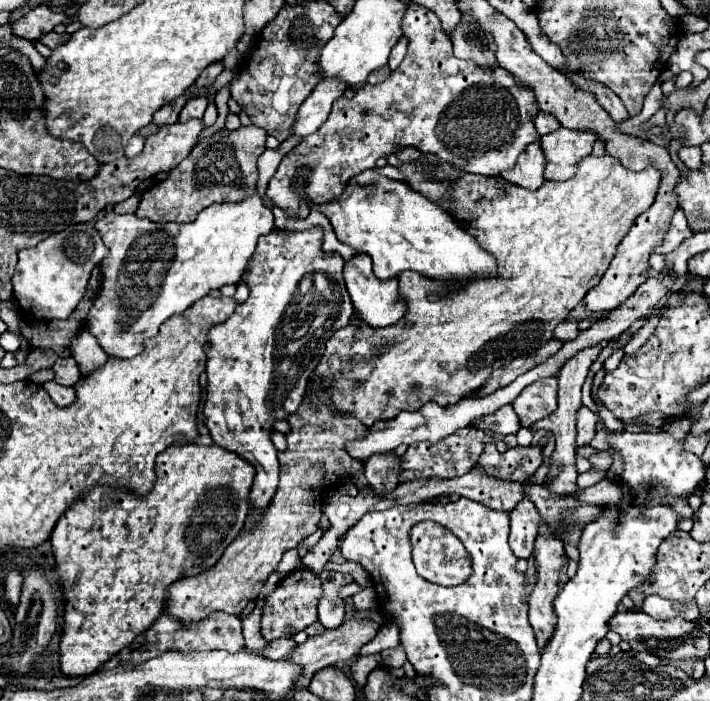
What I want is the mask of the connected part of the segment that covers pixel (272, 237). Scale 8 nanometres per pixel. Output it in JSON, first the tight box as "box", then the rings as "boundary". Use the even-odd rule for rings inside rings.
{"box":[203,226,353,510],"boundary":[[[319,226],[312,227],[308,230],[273,230],[271,234],[259,238],[257,242],[257,250],[255,254],[251,256],[249,264],[247,264],[247,270],[243,274],[243,282],[249,286],[249,298],[233,312],[233,316],[229,316],[223,324],[217,324],[209,330],[209,348],[207,348],[207,398],[205,398],[205,406],[203,406],[203,416],[205,416],[205,426],[209,428],[209,434],[213,438],[213,442],[217,446],[223,446],[239,456],[243,456],[247,462],[251,462],[257,470],[255,474],[255,480],[253,480],[253,488],[251,488],[251,506],[255,510],[259,510],[259,506],[267,506],[267,502],[271,500],[271,494],[275,494],[275,486],[279,482],[279,462],[277,462],[277,450],[269,438],[269,432],[273,430],[273,422],[279,420],[279,418],[285,418],[287,414],[295,412],[307,392],[307,382],[309,382],[309,376],[313,374],[313,370],[317,368],[321,356],[323,356],[323,350],[325,350],[325,344],[327,340],[341,328],[349,326],[351,324],[351,316],[353,316],[353,306],[351,306],[351,298],[347,294],[347,288],[345,288],[345,282],[343,282],[343,266],[345,266],[345,260],[337,254],[337,252],[325,252],[321,248],[323,244],[324,232]],[[315,272],[323,272],[323,284],[307,284],[307,286],[299,286],[299,282],[307,276],[307,274],[315,274]]]}

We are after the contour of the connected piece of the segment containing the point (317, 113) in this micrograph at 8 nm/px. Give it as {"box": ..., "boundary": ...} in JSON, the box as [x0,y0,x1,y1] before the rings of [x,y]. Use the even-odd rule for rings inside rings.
{"box":[291,82,347,138],"boundary":[[[323,82],[323,86],[315,86],[313,94],[299,106],[303,110],[297,112],[295,124],[291,126],[291,136],[307,138],[315,134],[331,112],[331,104],[343,94],[347,86],[339,86],[339,82]]]}

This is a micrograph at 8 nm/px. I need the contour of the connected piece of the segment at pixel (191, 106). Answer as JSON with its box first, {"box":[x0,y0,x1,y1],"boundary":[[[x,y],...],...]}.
{"box":[179,98,207,122],"boundary":[[[191,98],[185,108],[179,114],[179,122],[187,122],[189,118],[203,118],[203,112],[207,108],[207,98]]]}

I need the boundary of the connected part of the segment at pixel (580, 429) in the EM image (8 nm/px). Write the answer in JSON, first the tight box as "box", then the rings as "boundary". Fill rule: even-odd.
{"box":[577,406,597,446],"boundary":[[[581,406],[577,412],[577,446],[589,444],[593,440],[595,426],[597,426],[597,414],[587,406]]]}

